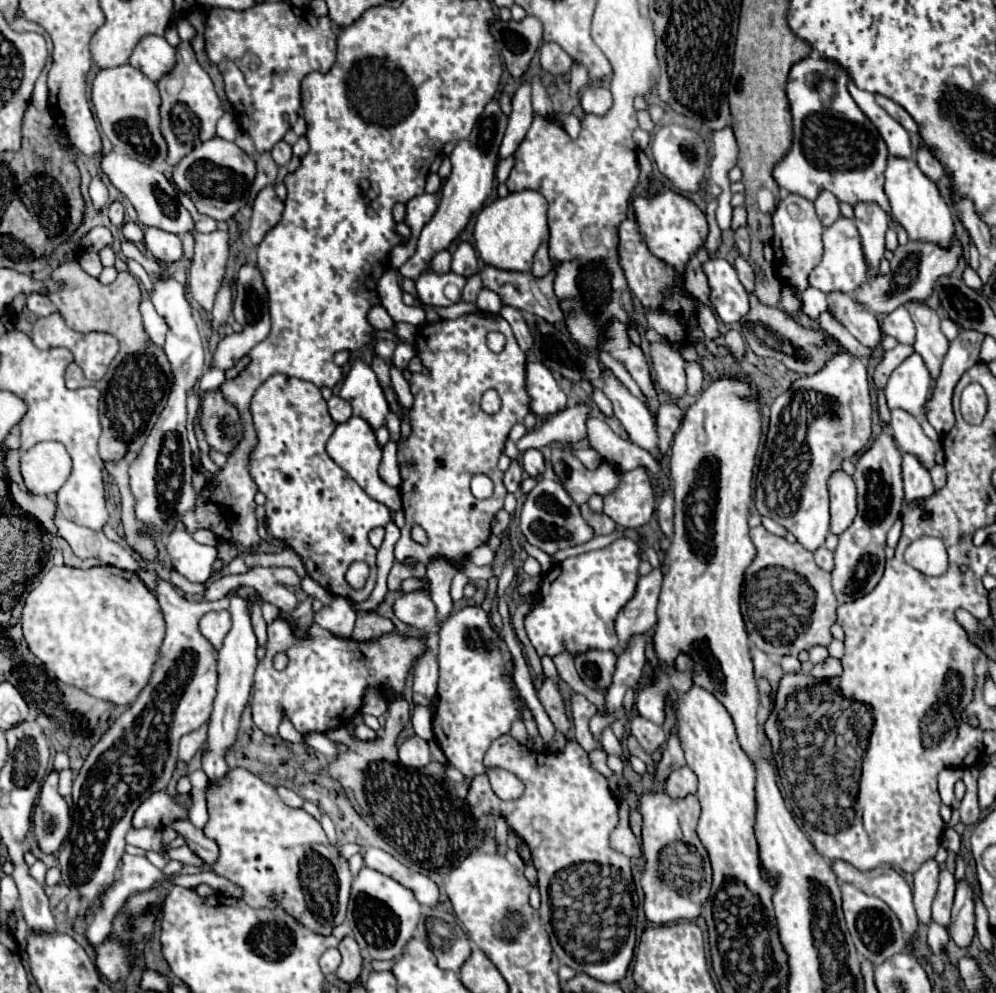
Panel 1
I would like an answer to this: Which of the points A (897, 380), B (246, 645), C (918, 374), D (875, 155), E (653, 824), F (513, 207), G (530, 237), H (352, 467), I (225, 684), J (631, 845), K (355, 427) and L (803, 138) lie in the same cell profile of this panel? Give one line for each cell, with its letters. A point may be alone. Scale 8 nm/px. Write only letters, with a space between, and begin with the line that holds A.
A C
B I
D L
E
F G
H K
J

